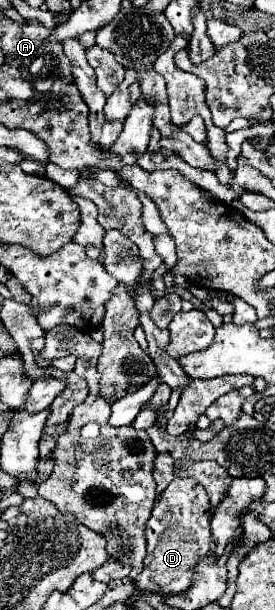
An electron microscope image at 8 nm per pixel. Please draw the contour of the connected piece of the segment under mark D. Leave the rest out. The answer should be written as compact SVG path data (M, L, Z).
M174 478L172 484L162 492L156 502L150 520L146 522L146 540L148 540L148 556L146 568L134 580L134 588L140 594L180 594L192 584L194 566L204 556L208 556L212 548L210 536L210 520L212 508L208 502L208 494L204 488L190 478Z

